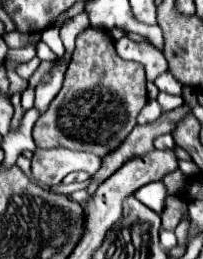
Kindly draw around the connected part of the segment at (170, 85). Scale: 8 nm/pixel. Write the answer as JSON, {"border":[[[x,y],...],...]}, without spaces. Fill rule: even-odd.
{"border":[[[170,71],[162,73],[160,77],[156,77],[154,83],[156,83],[156,87],[158,87],[160,91],[168,91],[168,93],[174,93],[174,95],[180,95],[180,93],[182,93],[182,85],[172,77]]]}

